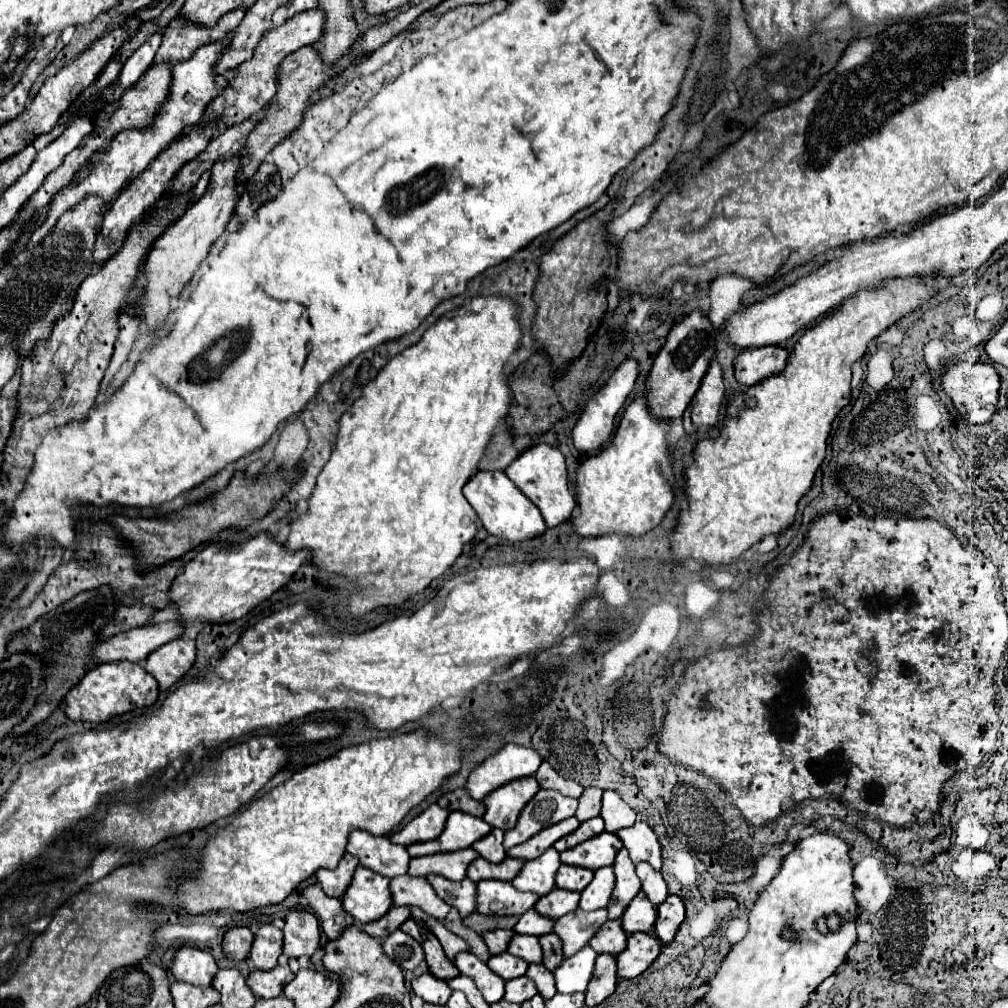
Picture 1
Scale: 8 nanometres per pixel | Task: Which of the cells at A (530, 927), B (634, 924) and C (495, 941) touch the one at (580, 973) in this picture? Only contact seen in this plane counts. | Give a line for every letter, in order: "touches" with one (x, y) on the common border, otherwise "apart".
A: apart
B: apart
C: apart

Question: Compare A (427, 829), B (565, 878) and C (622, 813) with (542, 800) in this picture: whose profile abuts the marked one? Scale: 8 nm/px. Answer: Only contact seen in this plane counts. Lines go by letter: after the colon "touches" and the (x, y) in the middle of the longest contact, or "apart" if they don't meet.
A: apart
B: apart
C: apart

